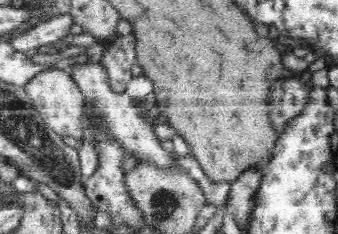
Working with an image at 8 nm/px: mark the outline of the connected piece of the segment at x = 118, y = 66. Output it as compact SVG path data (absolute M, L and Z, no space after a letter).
M134 36L115 37L111 40L108 50L101 58L101 65L107 70L111 89L125 91L128 83L133 79L130 68L136 62L136 40Z

